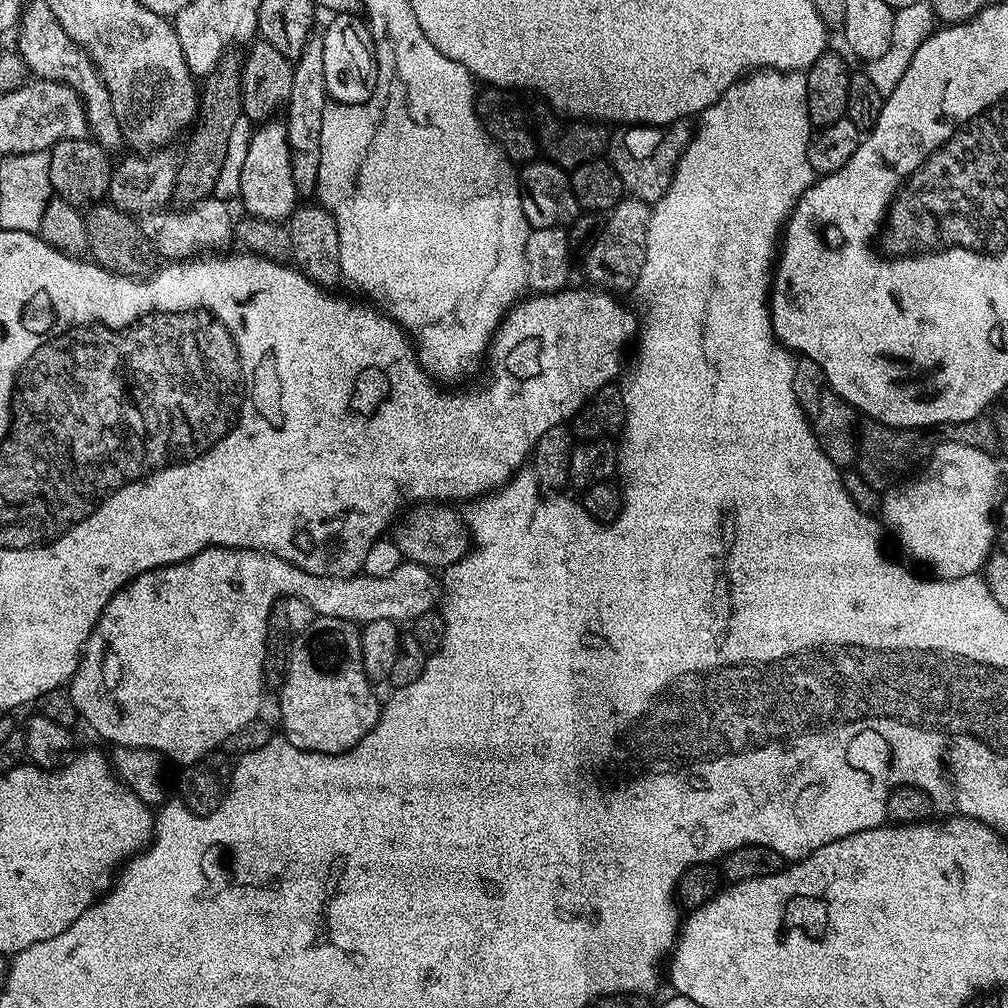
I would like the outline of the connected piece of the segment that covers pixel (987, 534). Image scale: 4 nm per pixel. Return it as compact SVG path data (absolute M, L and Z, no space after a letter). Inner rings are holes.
M940 442L919 474L883 493L880 512L887 531L889 528L896 535L901 550L910 559L929 568L937 580L977 575L994 551L992 543L998 537L996 515L1005 495L996 458L969 444Z

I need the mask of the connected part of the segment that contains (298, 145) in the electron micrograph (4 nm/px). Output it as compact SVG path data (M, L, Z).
M313 34L308 37L302 54L295 57L292 65L294 86L290 90L290 98L286 105L286 113L288 112L286 127L288 145L290 146L292 177L297 193L304 198L311 197L316 191L318 162L320 161L320 139L322 138L322 114L324 113L324 105L330 100L326 90L326 78L322 70L323 45L323 35Z

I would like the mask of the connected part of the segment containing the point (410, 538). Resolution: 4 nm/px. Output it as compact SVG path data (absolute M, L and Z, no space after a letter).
M420 502L403 513L404 521L402 516L395 525L394 539L405 561L443 570L469 552L470 537L465 517L461 513L459 516L452 508L455 507L448 502Z

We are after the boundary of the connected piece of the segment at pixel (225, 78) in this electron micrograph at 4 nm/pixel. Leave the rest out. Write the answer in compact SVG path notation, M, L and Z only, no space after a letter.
M229 50L216 63L214 70L205 77L200 92L200 117L195 123L192 138L188 142L188 150L184 160L179 163L176 172L176 191L174 200L177 205L187 206L207 200L216 189L218 174L222 170L222 162L226 158L226 145L230 140L230 129L242 115L240 107L240 68L242 56L236 50Z

